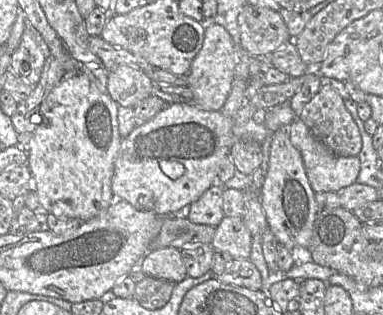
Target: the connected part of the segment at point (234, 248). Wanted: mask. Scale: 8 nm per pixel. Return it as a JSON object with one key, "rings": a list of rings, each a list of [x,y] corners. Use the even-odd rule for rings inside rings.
{"rings":[[[224,216],[210,244],[215,251],[227,252],[234,259],[249,259],[252,240],[243,218]]]}

